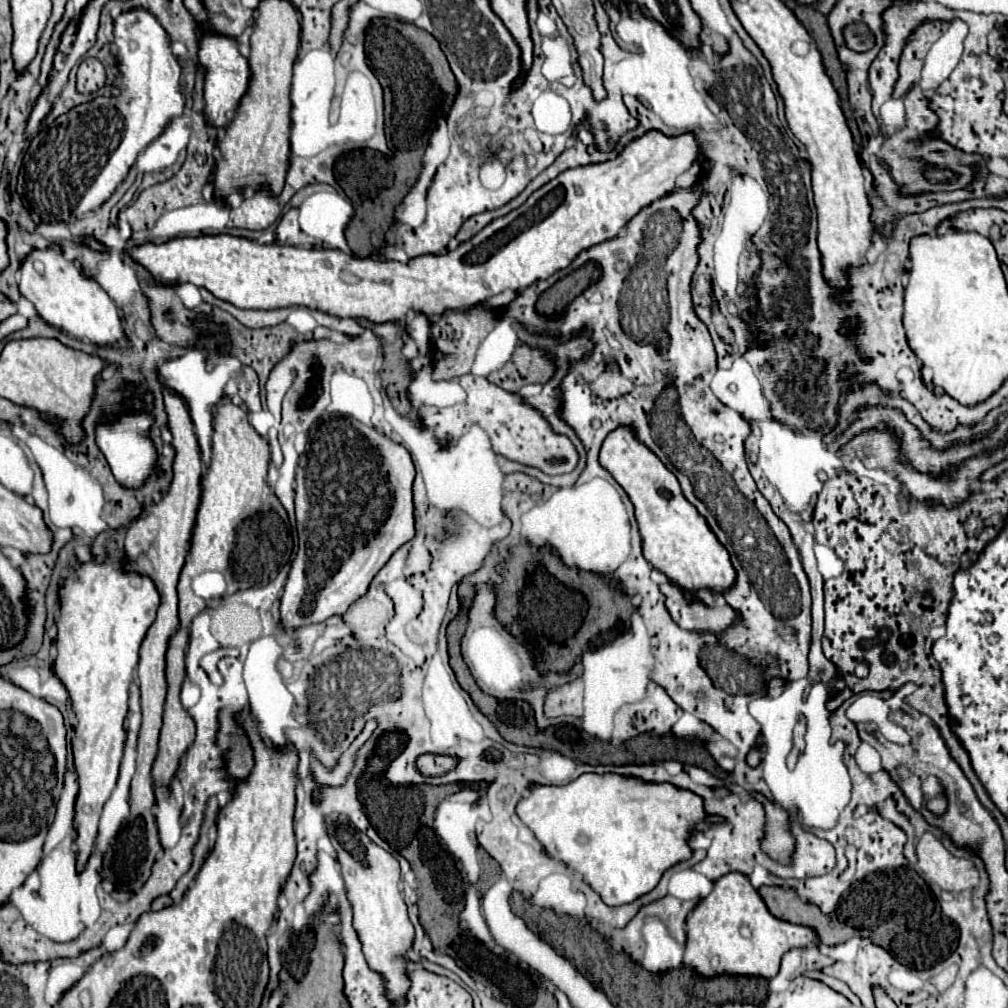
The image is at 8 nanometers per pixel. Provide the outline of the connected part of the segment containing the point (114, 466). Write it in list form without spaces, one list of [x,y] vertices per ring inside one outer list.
[[[149,413],[141,415],[123,415],[113,425],[97,427],[97,445],[103,451],[115,479],[125,487],[139,487],[155,471],[155,447],[147,437],[153,417]]]

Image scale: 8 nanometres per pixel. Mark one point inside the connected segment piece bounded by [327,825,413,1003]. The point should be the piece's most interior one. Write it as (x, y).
(371, 875)

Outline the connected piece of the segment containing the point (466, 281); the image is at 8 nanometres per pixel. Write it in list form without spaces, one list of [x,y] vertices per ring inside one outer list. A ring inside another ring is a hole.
[[[651,129],[647,131],[645,135],[633,139],[631,143],[627,143],[623,147],[623,151],[613,159],[613,161],[605,161],[605,163],[593,163],[593,165],[587,165],[587,167],[575,167],[571,171],[563,171],[563,175],[557,175],[555,179],[551,179],[551,183],[543,185],[541,189],[537,189],[519,209],[507,213],[505,217],[499,217],[495,221],[491,221],[485,229],[481,229],[475,237],[471,237],[469,241],[461,243],[457,249],[453,251],[447,251],[443,255],[419,255],[419,257],[413,257],[409,259],[407,263],[399,263],[399,261],[383,261],[383,259],[373,259],[373,257],[365,257],[365,259],[359,259],[355,255],[347,255],[343,251],[335,251],[335,249],[299,249],[299,247],[289,247],[289,245],[259,245],[255,241],[249,241],[249,239],[243,239],[243,237],[233,237],[233,235],[215,235],[215,237],[179,237],[179,239],[171,239],[163,245],[153,245],[153,243],[145,243],[141,247],[135,247],[131,249],[131,257],[141,263],[143,267],[147,267],[151,271],[151,275],[155,279],[167,279],[167,281],[179,281],[179,283],[193,283],[197,287],[205,287],[207,291],[211,291],[217,299],[223,299],[223,301],[229,301],[233,303],[235,307],[239,309],[279,309],[279,307],[291,307],[291,305],[303,305],[303,307],[309,307],[309,309],[317,309],[317,311],[323,311],[327,315],[333,315],[333,317],[351,317],[351,319],[357,319],[357,317],[363,317],[363,319],[369,319],[373,323],[385,323],[385,321],[405,321],[407,313],[409,311],[415,311],[415,313],[423,313],[427,317],[433,317],[433,315],[441,315],[445,311],[453,311],[453,309],[467,309],[467,307],[473,307],[473,305],[479,305],[483,303],[485,299],[493,297],[493,295],[499,295],[507,289],[511,291],[519,291],[519,289],[525,289],[525,287],[531,287],[533,283],[541,281],[541,279],[549,279],[551,275],[555,275],[557,271],[565,269],[581,251],[593,247],[593,245],[599,245],[603,241],[609,241],[613,239],[643,207],[647,207],[649,203],[653,203],[655,199],[667,195],[673,191],[675,187],[675,177],[683,175],[685,171],[689,171],[689,167],[693,165],[693,161],[697,159],[699,155],[699,145],[697,145],[697,137],[695,133],[683,133],[683,135],[677,135],[677,137],[667,137],[663,135],[661,131],[657,129]]]

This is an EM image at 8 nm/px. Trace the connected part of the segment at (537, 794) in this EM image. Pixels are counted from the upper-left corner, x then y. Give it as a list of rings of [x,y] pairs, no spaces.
[[[583,773],[567,785],[535,785],[531,793],[519,801],[517,815],[555,859],[583,875],[601,899],[613,907],[651,891],[665,869],[689,859],[691,849],[687,843],[699,823],[725,823],[721,815],[705,813],[703,797],[693,791],[619,773]]]

